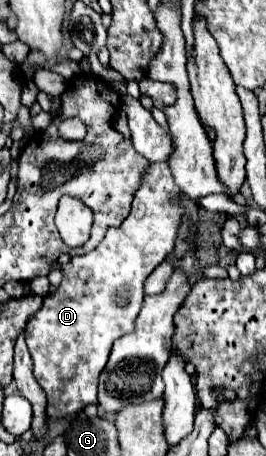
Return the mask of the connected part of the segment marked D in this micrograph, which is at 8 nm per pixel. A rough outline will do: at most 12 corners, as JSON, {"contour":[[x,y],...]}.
{"contour":[[151,163],[129,217],[27,319],[47,417],[97,403],[183,209]]}

